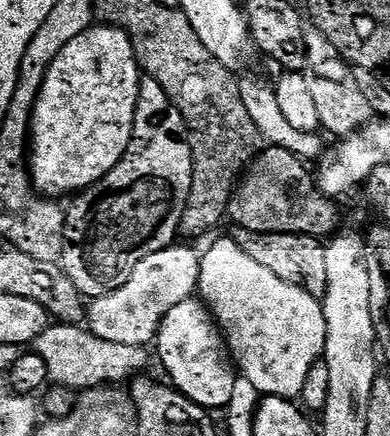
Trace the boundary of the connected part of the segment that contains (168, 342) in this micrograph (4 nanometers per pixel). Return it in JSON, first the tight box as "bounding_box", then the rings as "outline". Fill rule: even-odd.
{"bounding_box":[158,298,237,409],"outline":[[[192,298],[169,310],[159,328],[158,344],[163,368],[171,375],[169,380],[174,387],[205,409],[226,409],[229,398],[233,398],[237,372],[225,347],[221,329],[202,299]]]}

